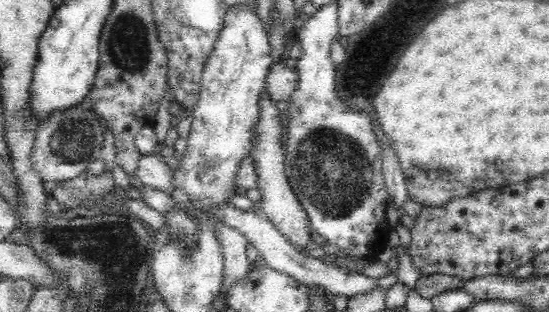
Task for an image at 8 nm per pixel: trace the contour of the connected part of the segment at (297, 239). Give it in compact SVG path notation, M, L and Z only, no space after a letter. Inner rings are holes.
M261 93L261 113L262 121L256 130L255 147L253 147L253 160L255 160L255 170L257 170L257 187L261 193L260 203L261 213L273 222L277 229L281 231L283 237L287 238L291 244L295 245L297 250L307 253L307 248L312 242L311 227L304 209L300 207L290 190L286 177L284 176L284 148L281 139L284 125L281 124L281 112L275 106L275 101L268 98L268 95Z

